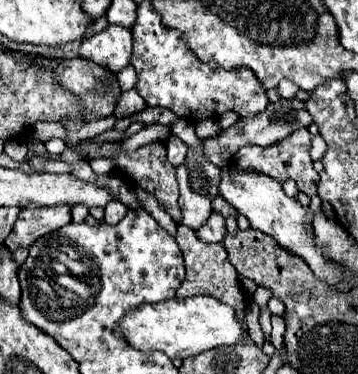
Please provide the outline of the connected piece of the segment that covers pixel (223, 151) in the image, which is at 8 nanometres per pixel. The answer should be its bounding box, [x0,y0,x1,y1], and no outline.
[203,98,313,166]

